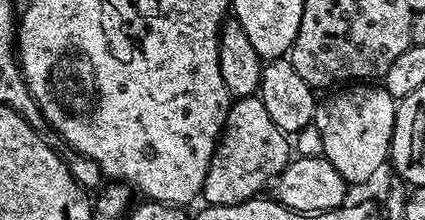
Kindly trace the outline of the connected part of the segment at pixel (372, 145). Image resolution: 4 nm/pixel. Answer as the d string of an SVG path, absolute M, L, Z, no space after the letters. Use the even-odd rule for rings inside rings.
M349 85L329 94L333 93L318 102L315 116L319 137L325 142L323 157L346 177L375 174L381 159L388 160L391 155L391 128L397 116L397 103L377 85Z

